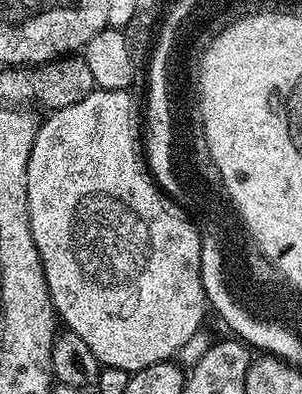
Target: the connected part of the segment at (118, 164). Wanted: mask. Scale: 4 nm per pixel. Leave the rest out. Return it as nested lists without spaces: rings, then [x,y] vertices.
[[[98,88],[88,94],[88,98],[76,102],[76,106],[64,106],[64,110],[50,112],[47,120],[43,119],[39,123],[36,142],[32,146],[32,158],[28,158],[28,214],[32,238],[40,254],[44,278],[48,282],[48,290],[59,321],[69,331],[84,338],[88,350],[96,354],[99,364],[133,374],[144,370],[144,366],[174,358],[180,346],[203,327],[202,319],[208,313],[208,303],[202,281],[202,233],[199,225],[187,215],[181,205],[163,193],[155,180],[144,151],[144,128],[140,123],[140,114],[138,118],[138,108],[130,94],[126,90]]]

